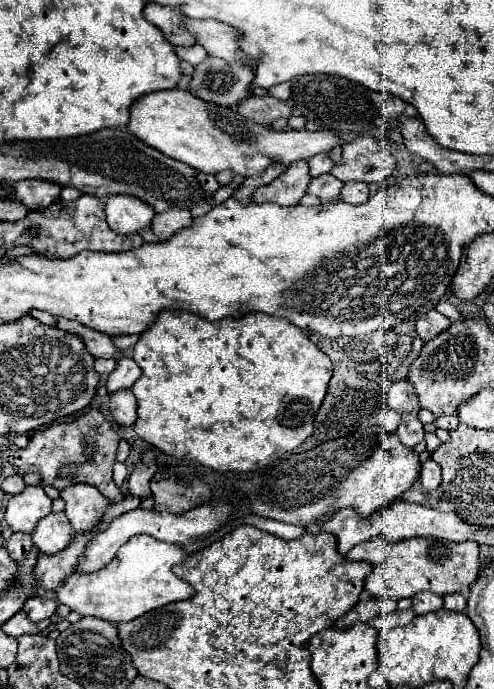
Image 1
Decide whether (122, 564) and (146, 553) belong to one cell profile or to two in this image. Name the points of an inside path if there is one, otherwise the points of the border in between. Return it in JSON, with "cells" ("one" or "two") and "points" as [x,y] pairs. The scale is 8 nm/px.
{"cells":"one","points":[[134,563]]}

